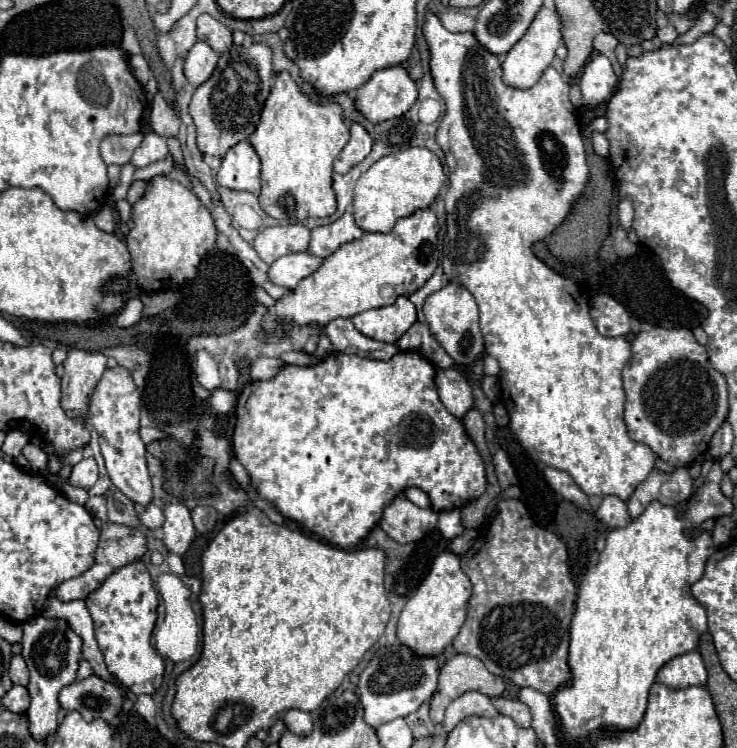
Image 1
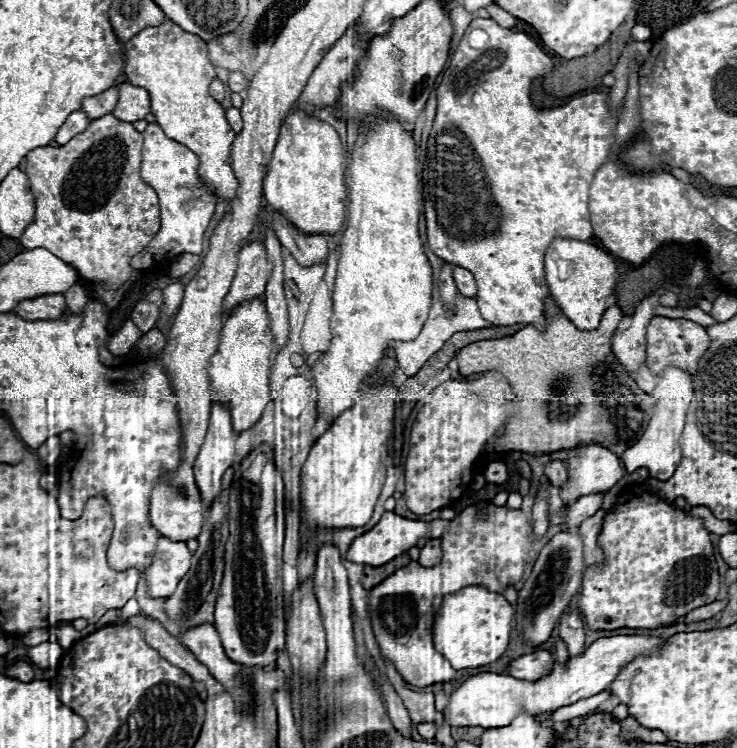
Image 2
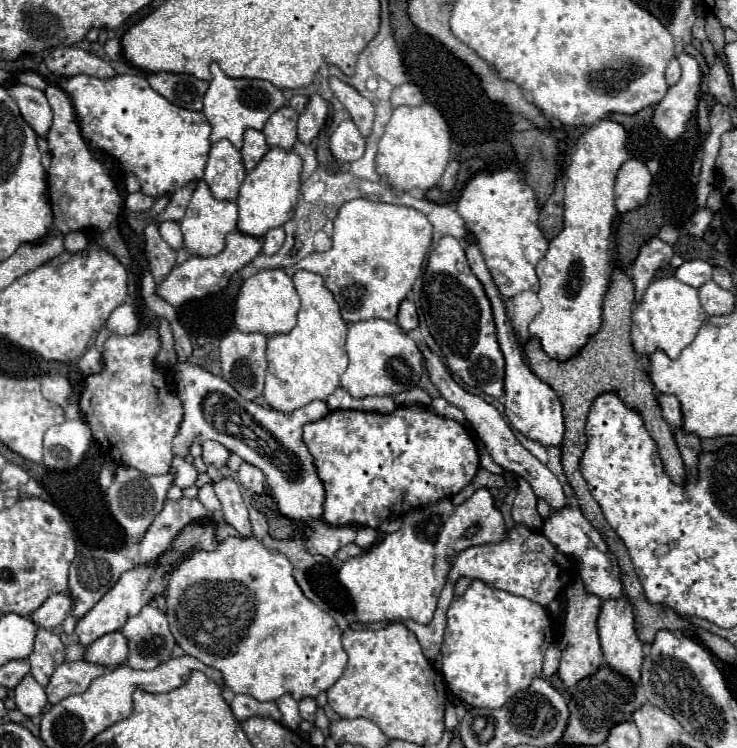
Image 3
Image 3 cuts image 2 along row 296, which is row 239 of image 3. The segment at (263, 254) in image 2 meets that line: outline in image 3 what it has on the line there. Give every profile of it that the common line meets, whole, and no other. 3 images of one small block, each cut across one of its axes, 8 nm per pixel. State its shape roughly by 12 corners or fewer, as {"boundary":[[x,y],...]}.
{"boundary":[[230,232],[220,254],[191,254],[156,286],[176,310],[226,288],[262,240]]}

